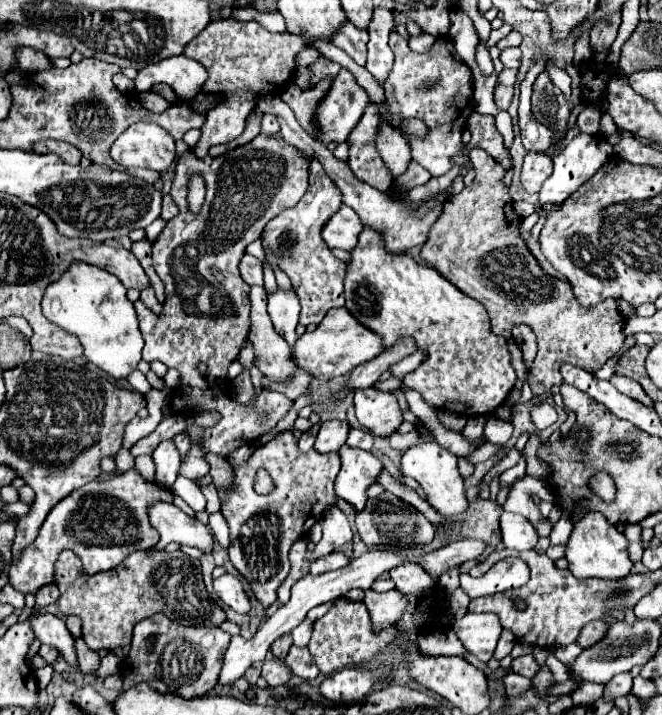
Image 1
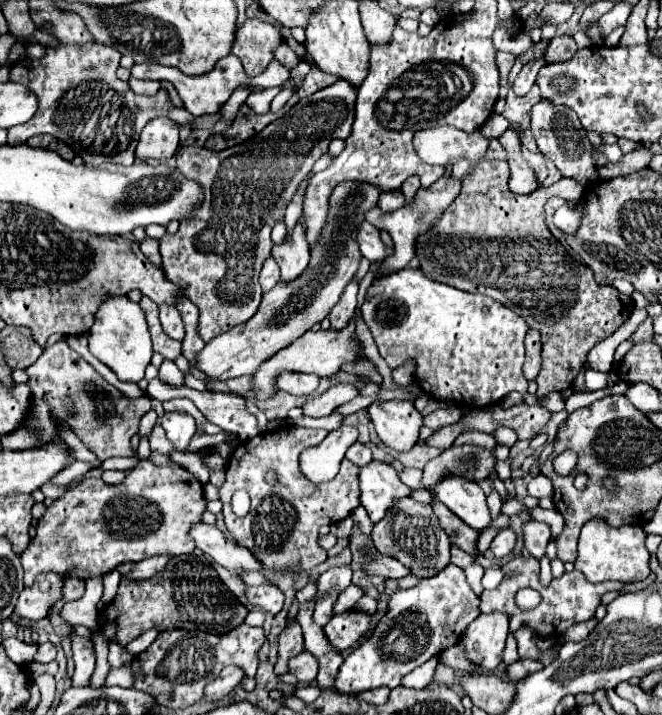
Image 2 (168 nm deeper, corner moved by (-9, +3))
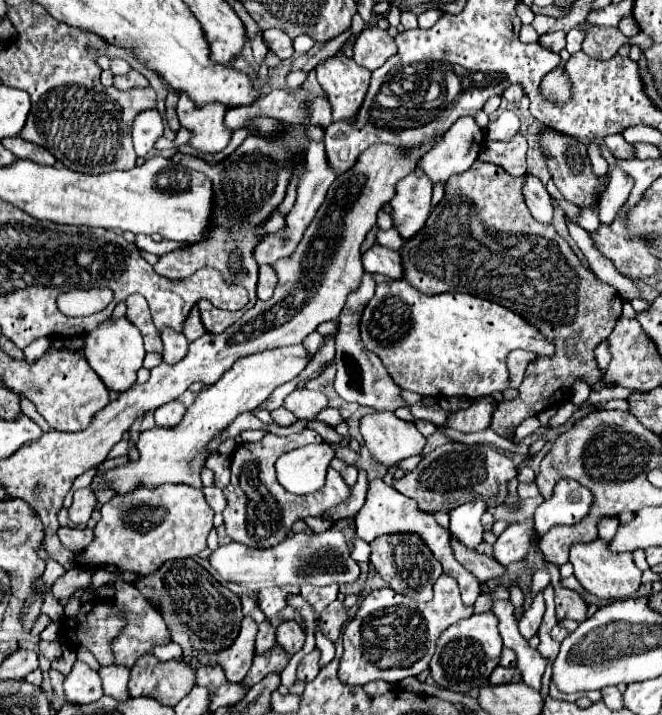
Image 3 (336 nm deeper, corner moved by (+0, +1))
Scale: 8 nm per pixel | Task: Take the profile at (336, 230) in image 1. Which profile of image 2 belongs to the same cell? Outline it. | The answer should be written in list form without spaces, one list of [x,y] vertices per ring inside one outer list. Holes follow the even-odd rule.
[[[366,221],[358,227],[356,241],[358,241],[360,253],[362,253],[368,261],[382,261],[384,257],[388,257],[388,255],[392,253],[392,249],[386,249],[384,243],[380,241],[378,229],[372,227],[372,225],[366,223]]]

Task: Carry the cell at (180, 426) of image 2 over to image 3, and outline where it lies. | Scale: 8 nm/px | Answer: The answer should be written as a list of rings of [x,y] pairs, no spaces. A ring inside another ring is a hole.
[[[169,401],[155,411],[155,423],[161,427],[175,427],[185,413],[185,405],[179,401]]]

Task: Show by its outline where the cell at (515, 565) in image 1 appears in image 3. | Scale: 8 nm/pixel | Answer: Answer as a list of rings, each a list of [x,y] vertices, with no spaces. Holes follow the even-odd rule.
[[[375,479],[369,483],[369,491],[367,491],[367,499],[365,505],[359,509],[357,517],[355,517],[355,525],[357,525],[357,535],[371,543],[373,539],[381,537],[381,535],[393,535],[393,533],[413,533],[419,539],[423,539],[423,543],[431,549],[431,553],[435,555],[435,559],[443,565],[443,573],[451,575],[457,579],[459,589],[461,589],[461,597],[465,605],[473,605],[477,595],[479,595],[479,581],[473,573],[469,573],[455,557],[453,557],[453,549],[449,545],[449,531],[443,529],[433,515],[427,515],[423,511],[417,509],[417,503],[405,495],[399,495],[399,491],[395,491],[391,485],[385,485],[381,479]]]

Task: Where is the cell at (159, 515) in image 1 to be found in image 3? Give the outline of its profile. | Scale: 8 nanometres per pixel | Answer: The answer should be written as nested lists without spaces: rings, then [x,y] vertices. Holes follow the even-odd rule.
[[[331,527],[321,533],[295,533],[277,547],[253,549],[241,543],[229,543],[211,553],[211,565],[217,573],[231,583],[241,585],[245,591],[253,593],[265,587],[281,585],[331,585],[331,583],[353,583],[359,579],[359,565],[351,559],[351,549],[343,531]]]

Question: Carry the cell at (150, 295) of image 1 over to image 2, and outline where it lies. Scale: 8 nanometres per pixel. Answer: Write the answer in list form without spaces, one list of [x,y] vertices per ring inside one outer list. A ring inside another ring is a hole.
[[[160,305],[160,323],[164,327],[164,331],[172,337],[172,339],[184,339],[184,323],[180,319],[180,313],[176,311],[176,307],[172,305]]]

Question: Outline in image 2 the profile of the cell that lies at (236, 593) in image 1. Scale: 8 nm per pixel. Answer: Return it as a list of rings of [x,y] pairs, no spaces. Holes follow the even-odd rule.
[[[260,585],[260,587],[246,587],[246,599],[252,607],[268,611],[276,615],[282,609],[284,595],[274,585]]]

